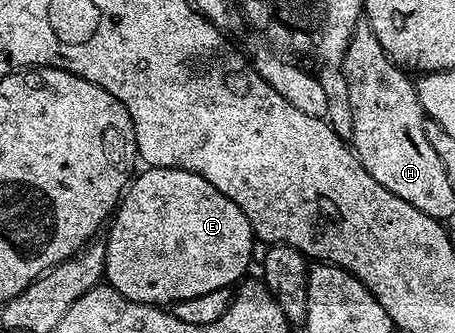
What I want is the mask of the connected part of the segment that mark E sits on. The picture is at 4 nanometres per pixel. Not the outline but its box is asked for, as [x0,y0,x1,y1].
[104,167,256,306]

